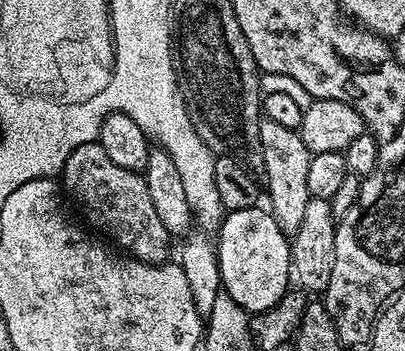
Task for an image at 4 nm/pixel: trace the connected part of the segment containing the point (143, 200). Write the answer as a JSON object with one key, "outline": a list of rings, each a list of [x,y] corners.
{"outline":[[[99,141],[87,142],[70,152],[62,171],[62,186],[67,197],[76,201],[85,220],[94,229],[101,230],[109,238],[109,243],[117,242],[121,246],[117,247],[125,255],[148,262],[151,266],[169,261],[170,235],[166,232],[166,224],[162,224],[158,211],[154,209],[150,192],[146,192],[143,173],[114,164]]]}

